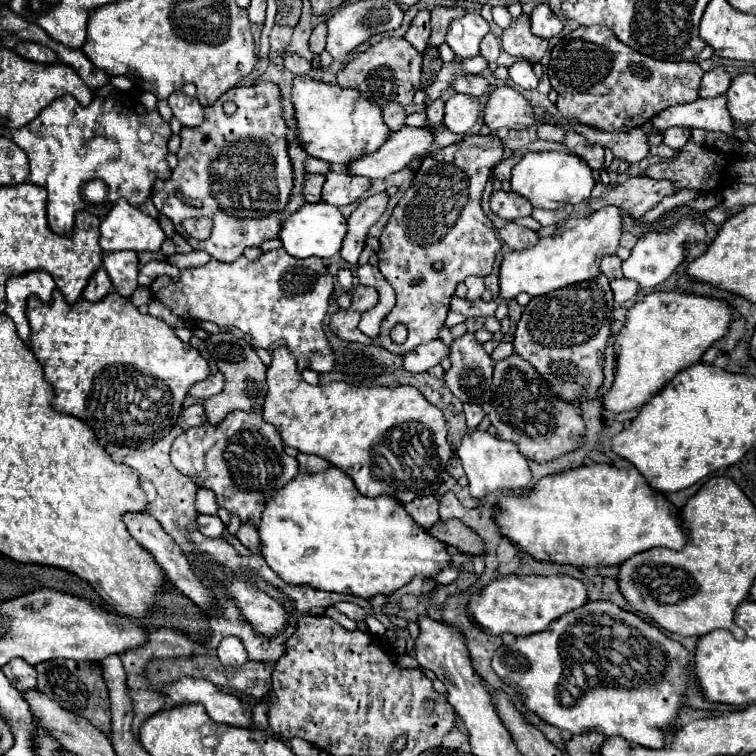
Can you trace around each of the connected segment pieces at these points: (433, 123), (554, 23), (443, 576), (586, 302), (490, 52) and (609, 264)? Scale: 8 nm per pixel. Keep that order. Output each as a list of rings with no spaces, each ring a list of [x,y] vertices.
[[[438,99],[438,101],[432,101],[430,107],[426,109],[426,123],[428,123],[426,127],[428,129],[436,129],[442,123],[442,115],[444,115],[444,107],[442,105],[444,105],[444,101]]]
[[[542,3],[536,5],[534,11],[530,13],[530,31],[536,37],[550,39],[562,31],[562,21],[552,13],[552,9],[546,3]]]
[[[446,567],[436,577],[432,577],[432,581],[438,583],[438,585],[448,585],[448,583],[452,583],[456,579],[458,579],[458,569],[456,567]]]
[[[604,275],[556,289],[532,299],[514,335],[514,351],[530,361],[548,387],[568,403],[594,399],[604,379],[604,347],[610,337],[614,299],[610,281]]]
[[[490,31],[490,33],[484,37],[482,45],[480,45],[480,55],[486,57],[488,63],[492,63],[492,61],[498,59],[498,51],[500,51],[500,43],[498,43],[498,39],[494,37],[494,33]]]
[[[606,255],[606,257],[602,257],[602,261],[600,261],[600,271],[608,277],[608,279],[618,279],[618,277],[622,277],[622,269],[620,269],[620,257],[616,257],[616,255]]]

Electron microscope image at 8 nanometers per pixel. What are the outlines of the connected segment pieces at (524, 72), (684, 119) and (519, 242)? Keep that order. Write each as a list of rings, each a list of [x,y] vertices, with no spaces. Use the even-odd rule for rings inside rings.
[[[516,61],[508,71],[510,71],[510,79],[516,85],[520,85],[524,89],[536,89],[538,87],[538,77],[532,71],[532,63],[528,63],[528,61]]]
[[[718,95],[712,99],[696,99],[692,103],[668,107],[652,119],[652,125],[656,127],[656,131],[666,131],[674,125],[688,129],[702,127],[708,131],[722,131],[726,135],[732,135],[734,131],[734,121],[728,115],[726,107],[726,95]]]
[[[506,223],[500,231],[498,231],[498,237],[514,251],[522,251],[522,249],[528,249],[532,245],[536,245],[540,241],[540,237],[536,235],[536,231],[530,231],[526,227],[520,227],[516,223]]]

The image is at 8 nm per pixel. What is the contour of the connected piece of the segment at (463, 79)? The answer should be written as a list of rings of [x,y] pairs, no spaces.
[[[458,75],[452,79],[450,87],[456,93],[468,93],[472,97],[484,97],[490,93],[488,81],[484,77],[478,77],[478,75]]]

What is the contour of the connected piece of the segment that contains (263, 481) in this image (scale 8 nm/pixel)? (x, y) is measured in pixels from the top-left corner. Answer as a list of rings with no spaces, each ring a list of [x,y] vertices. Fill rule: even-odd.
[[[246,411],[228,413],[220,425],[204,423],[200,427],[190,427],[180,437],[176,437],[170,449],[170,457],[174,467],[180,469],[180,473],[184,473],[186,477],[190,477],[196,483],[196,487],[212,489],[220,507],[224,507],[230,513],[238,513],[242,521],[252,519],[254,525],[260,523],[260,513],[264,511],[266,501],[272,497],[272,493],[284,487],[288,481],[292,481],[298,473],[298,461],[284,453],[284,445],[278,431],[272,425],[264,423],[260,413]]]

